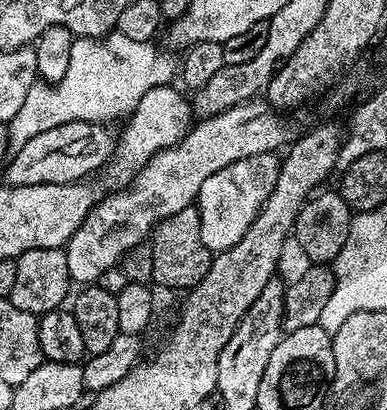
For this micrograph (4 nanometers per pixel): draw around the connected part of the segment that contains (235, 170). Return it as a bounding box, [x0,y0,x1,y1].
[194,153,280,255]

